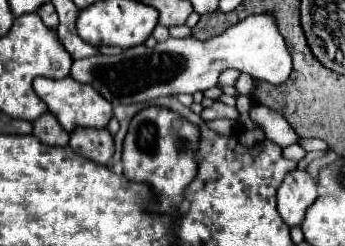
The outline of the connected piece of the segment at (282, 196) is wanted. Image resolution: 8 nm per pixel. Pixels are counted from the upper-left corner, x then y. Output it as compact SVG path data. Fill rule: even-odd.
M295 169L285 177L277 191L277 209L289 227L299 227L305 219L305 211L317 199L317 183L307 171Z

